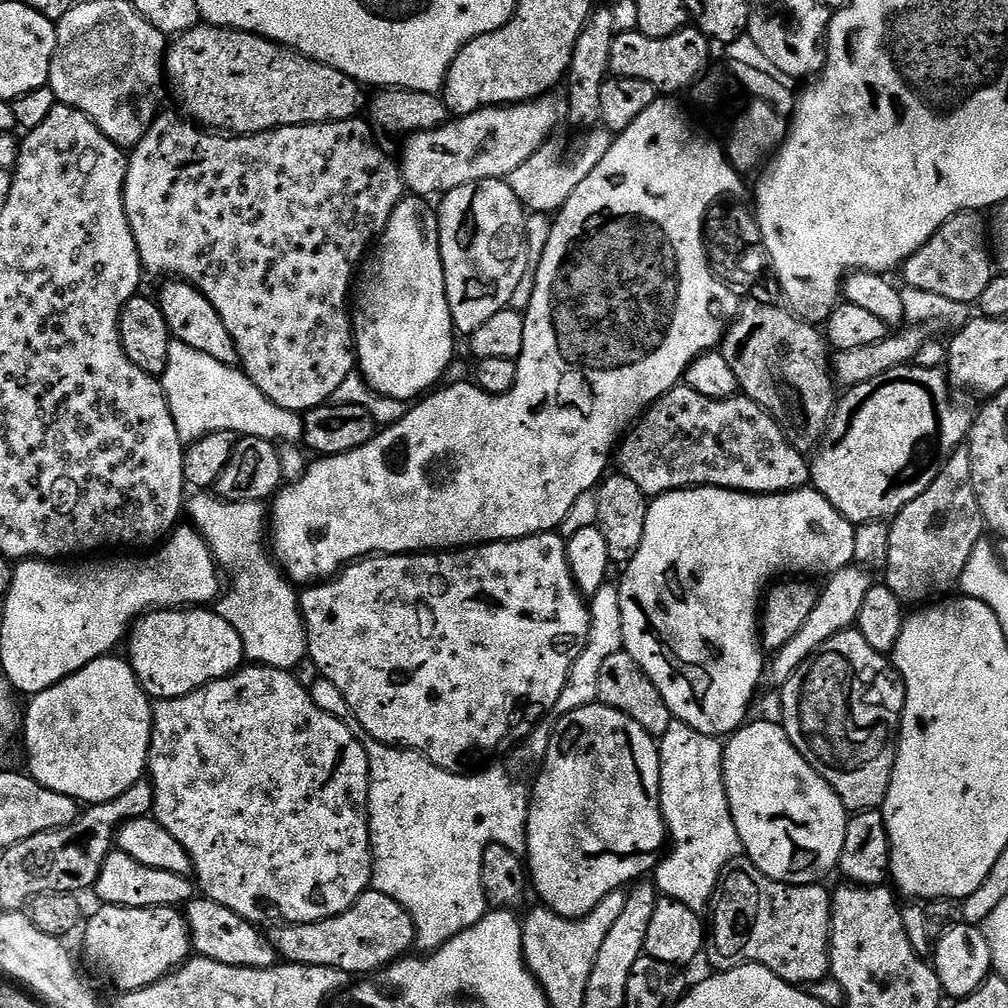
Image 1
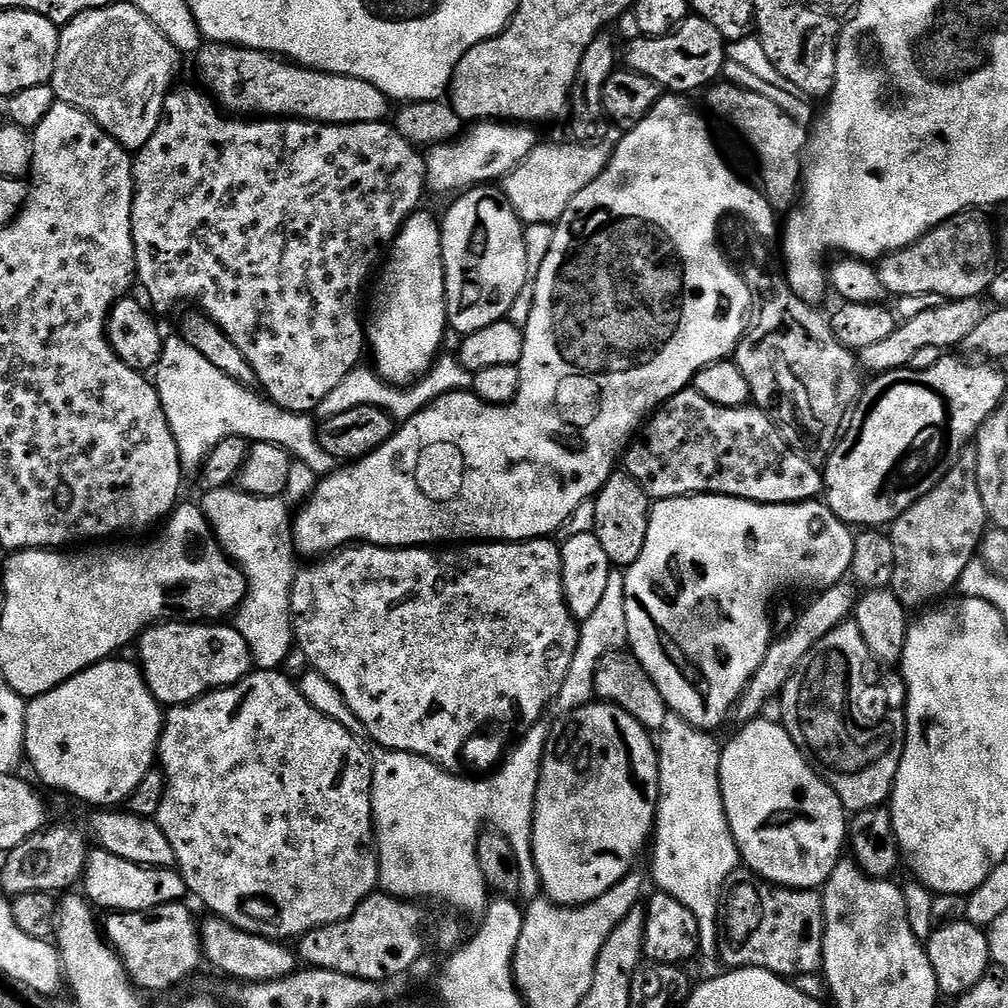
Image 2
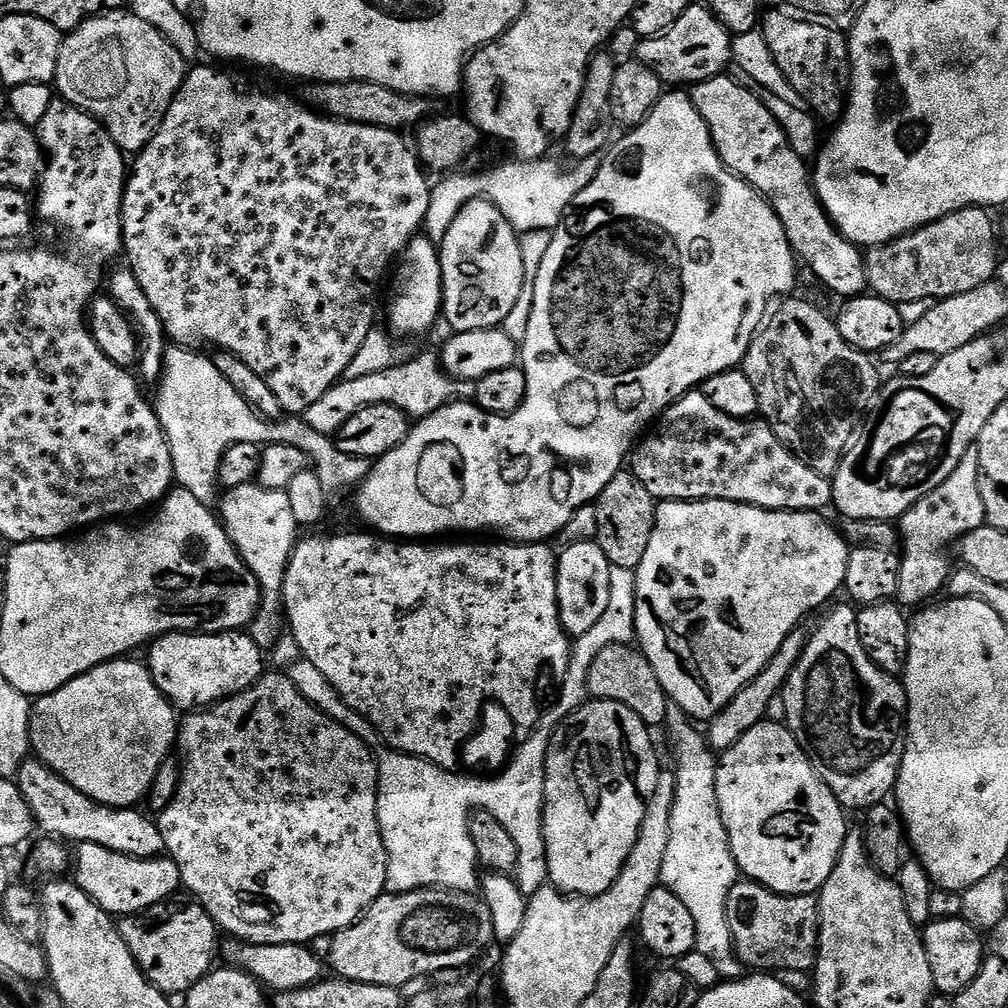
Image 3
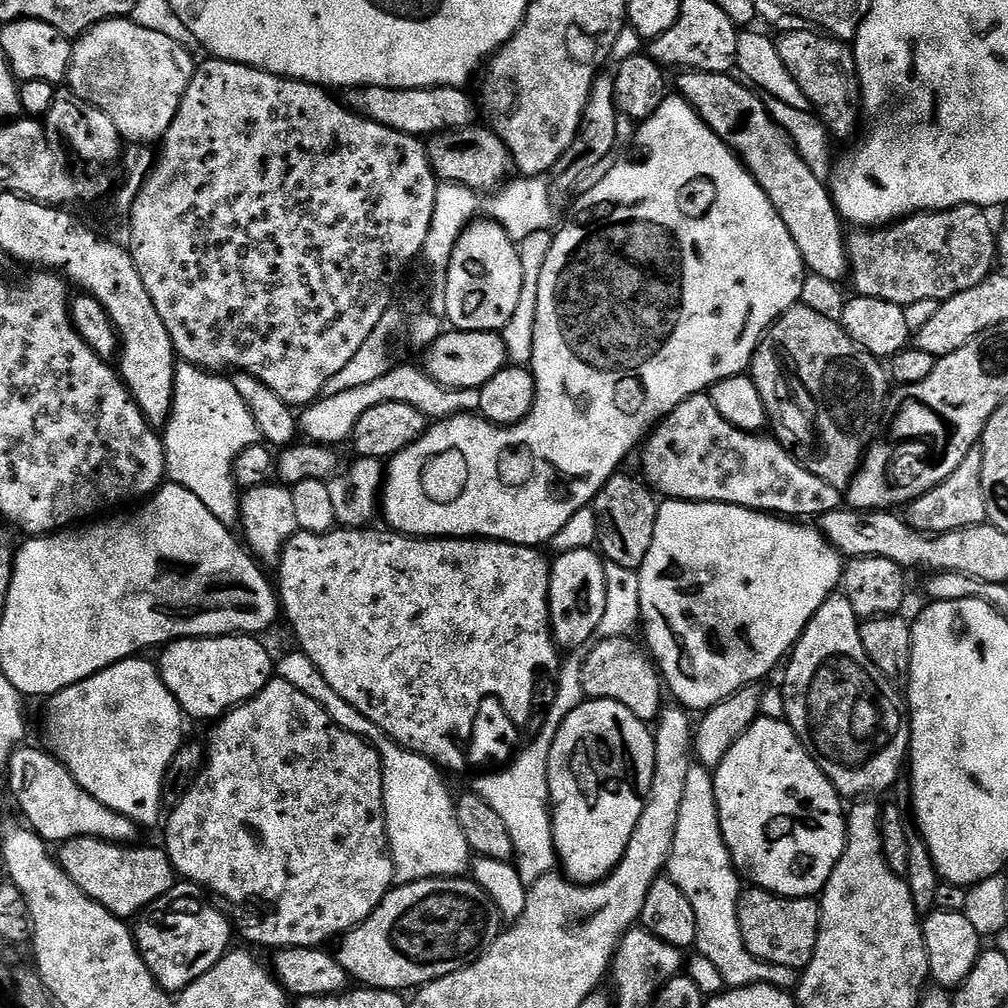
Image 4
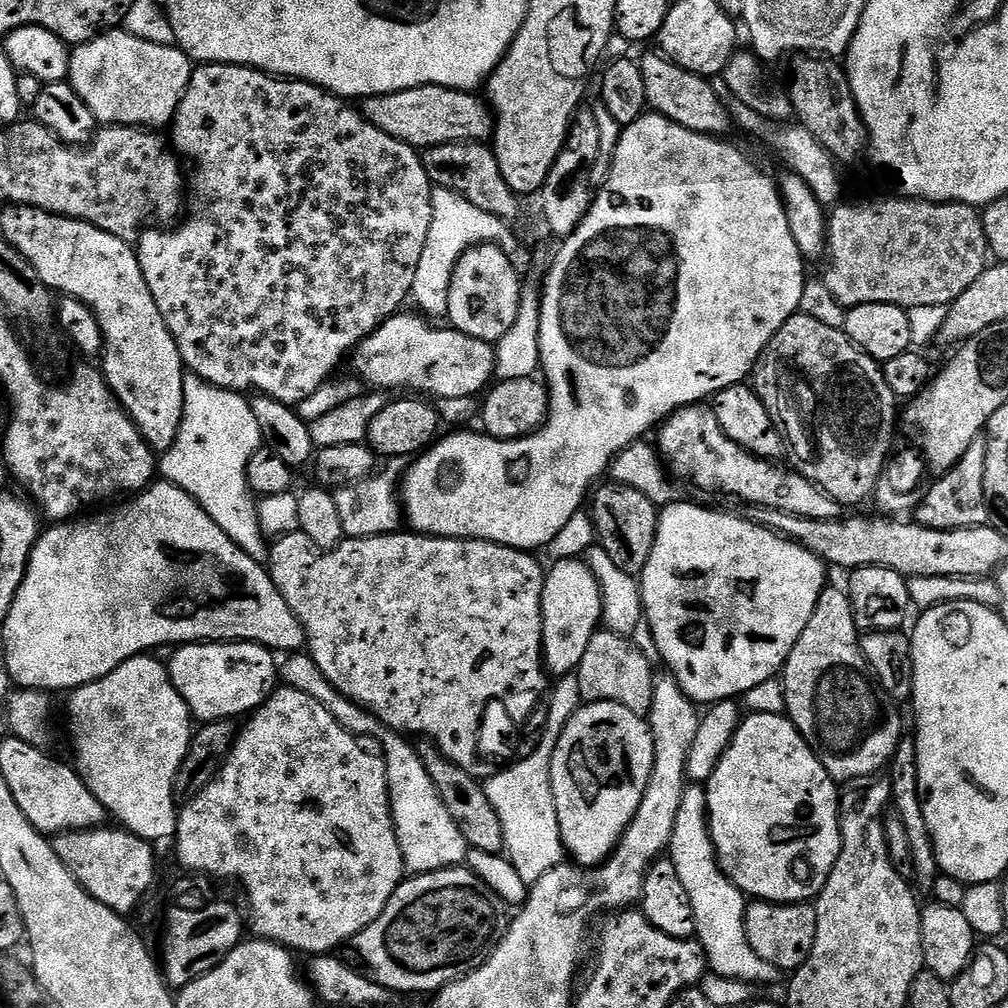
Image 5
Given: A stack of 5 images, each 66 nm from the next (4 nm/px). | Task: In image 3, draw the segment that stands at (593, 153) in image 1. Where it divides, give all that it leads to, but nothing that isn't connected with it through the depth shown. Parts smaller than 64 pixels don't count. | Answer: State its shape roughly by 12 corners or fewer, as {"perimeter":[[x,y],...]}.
{"perimeter":[[601,161],[500,164],[432,184],[423,231],[491,200],[517,233],[554,230]]}

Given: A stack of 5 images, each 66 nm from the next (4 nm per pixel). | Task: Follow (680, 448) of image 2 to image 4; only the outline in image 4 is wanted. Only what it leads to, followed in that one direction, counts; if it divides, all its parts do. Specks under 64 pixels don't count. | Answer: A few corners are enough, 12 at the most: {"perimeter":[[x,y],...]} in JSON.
{"perimeter":[[692,396],[639,449],[669,500],[781,518],[841,507],[779,440]]}

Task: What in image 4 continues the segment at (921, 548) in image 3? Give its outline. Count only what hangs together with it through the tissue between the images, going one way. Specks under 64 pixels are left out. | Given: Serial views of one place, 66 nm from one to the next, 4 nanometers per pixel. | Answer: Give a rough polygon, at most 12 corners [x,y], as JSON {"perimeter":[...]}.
{"perimeter":[[982,450],[907,505],[906,523],[939,534],[987,521]]}

